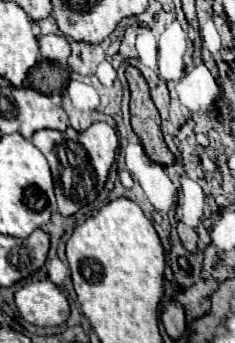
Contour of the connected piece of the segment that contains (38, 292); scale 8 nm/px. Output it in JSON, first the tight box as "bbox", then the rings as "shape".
{"bbox":[16,281,70,327],"shape":[[[50,281],[26,283],[16,291],[16,307],[20,315],[36,327],[56,327],[68,321],[70,305],[64,293]]]}

